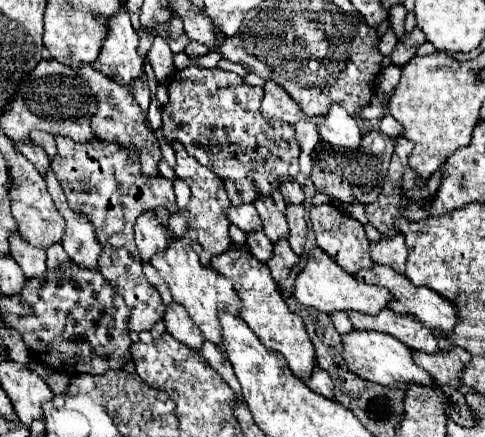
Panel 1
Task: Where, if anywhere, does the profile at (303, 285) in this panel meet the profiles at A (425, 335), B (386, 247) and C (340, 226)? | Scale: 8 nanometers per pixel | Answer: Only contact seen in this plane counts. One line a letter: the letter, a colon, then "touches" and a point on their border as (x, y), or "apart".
A: touches (366, 313)
B: apart
C: touches (334, 260)

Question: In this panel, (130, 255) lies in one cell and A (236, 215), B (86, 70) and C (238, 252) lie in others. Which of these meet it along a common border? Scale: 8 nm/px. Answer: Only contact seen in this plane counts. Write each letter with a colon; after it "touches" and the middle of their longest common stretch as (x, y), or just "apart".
A: apart
B: touches (134, 150)
C: apart

